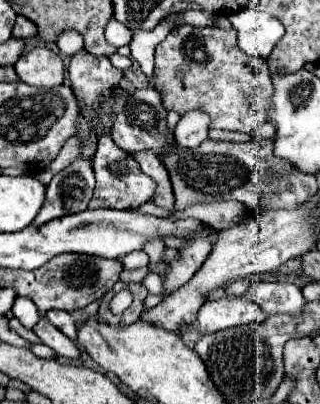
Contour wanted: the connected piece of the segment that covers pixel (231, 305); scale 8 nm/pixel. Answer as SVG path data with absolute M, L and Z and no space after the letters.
M221 297L215 301L207 301L197 315L197 331L201 335L225 331L239 325L249 325L255 321L263 321L267 315L257 307L257 303L249 303L245 297Z

